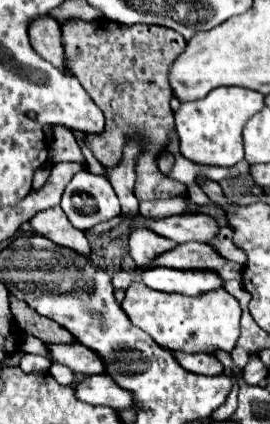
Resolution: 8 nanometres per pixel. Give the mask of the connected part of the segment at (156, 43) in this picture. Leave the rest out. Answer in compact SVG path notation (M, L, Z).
M106 18L94 20L94 22L84 22L84 20L68 20L62 24L62 42L66 50L66 64L78 76L82 88L90 94L90 98L98 104L98 108L104 112L106 118L106 130L102 134L90 136L86 134L84 142L90 148L90 152L98 158L98 162L106 168L114 168L122 160L122 148L130 138L138 138L142 148L138 152L138 166L136 166L136 198L138 200L170 200L170 198L186 198L188 190L184 184L170 180L166 174L158 170L158 158L160 154L168 152L170 148L170 138L168 134L174 130L174 112L170 108L172 100L172 90L168 84L168 66L172 60L184 50L186 40L162 26L146 26L146 24L134 24L134 26L124 26L118 22L110 22Z

